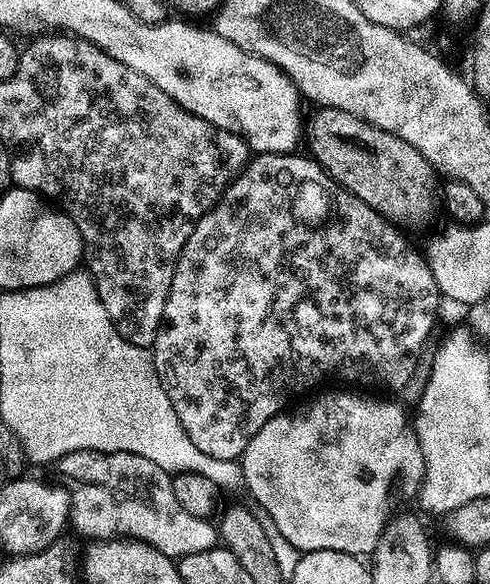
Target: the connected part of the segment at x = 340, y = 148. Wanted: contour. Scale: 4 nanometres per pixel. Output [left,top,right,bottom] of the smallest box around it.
[305,107,437,229]

